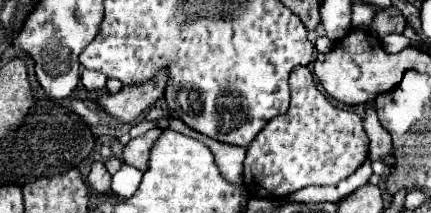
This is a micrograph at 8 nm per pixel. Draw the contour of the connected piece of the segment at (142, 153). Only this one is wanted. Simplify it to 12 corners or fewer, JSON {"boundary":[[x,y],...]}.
{"boundary":[[162,131],[132,139],[124,147],[124,163],[146,171],[152,143]]}

